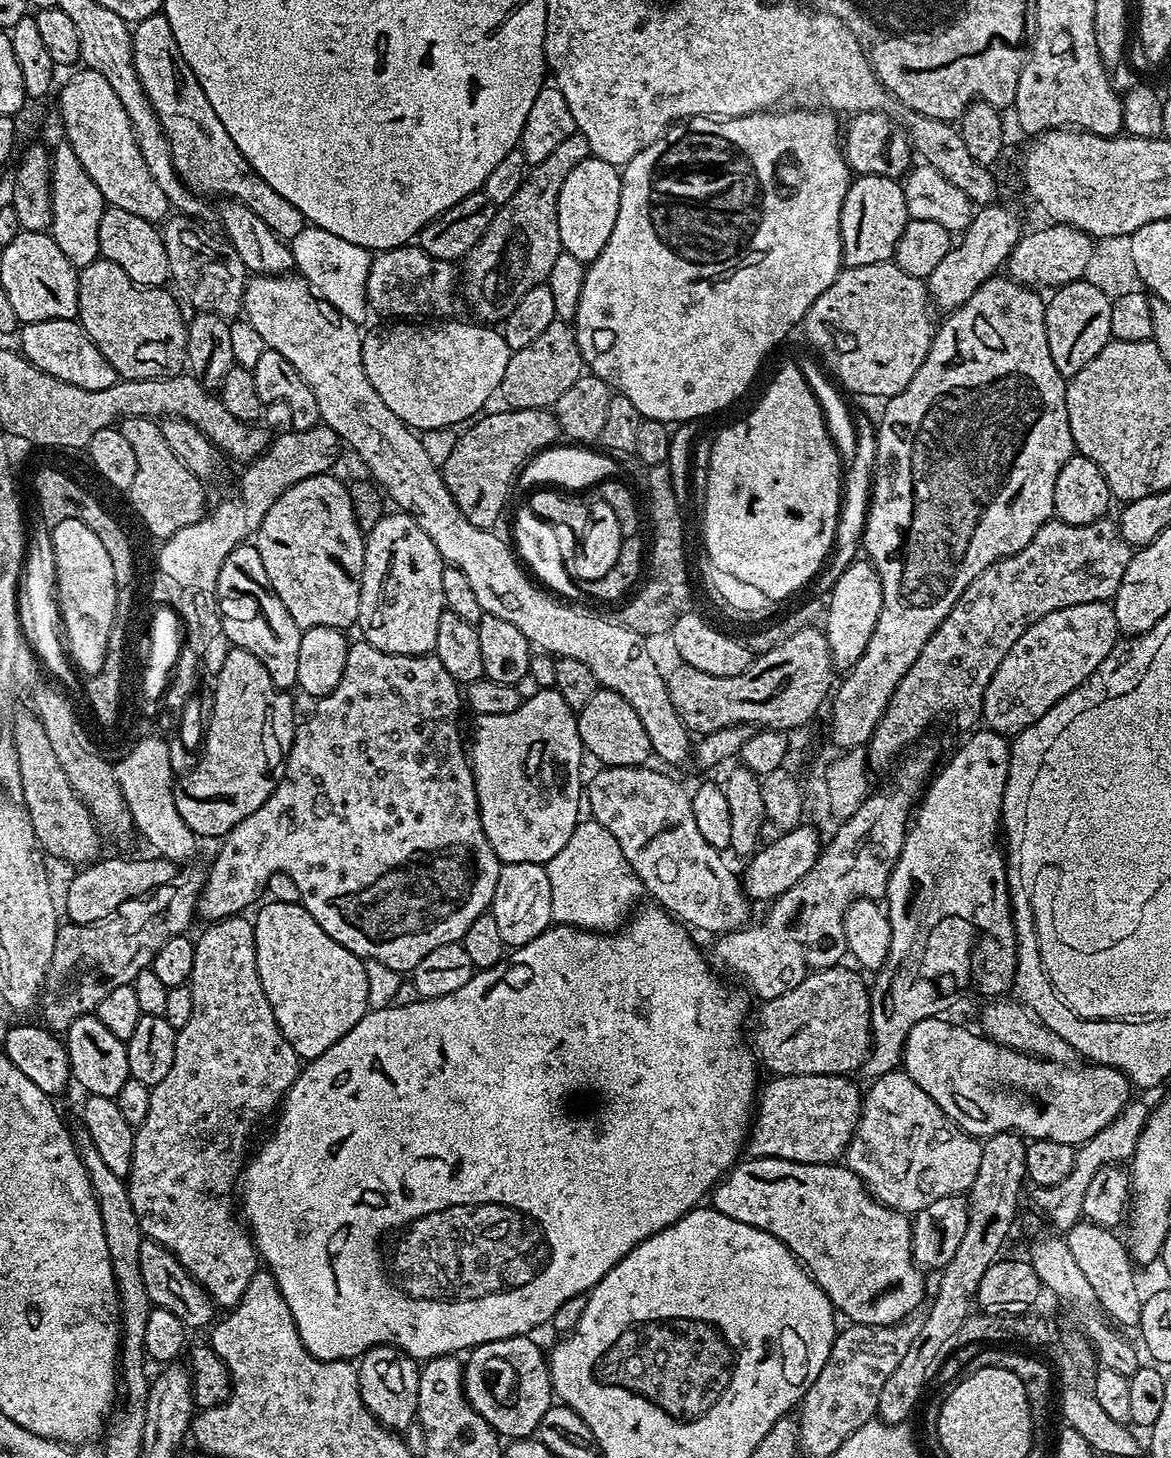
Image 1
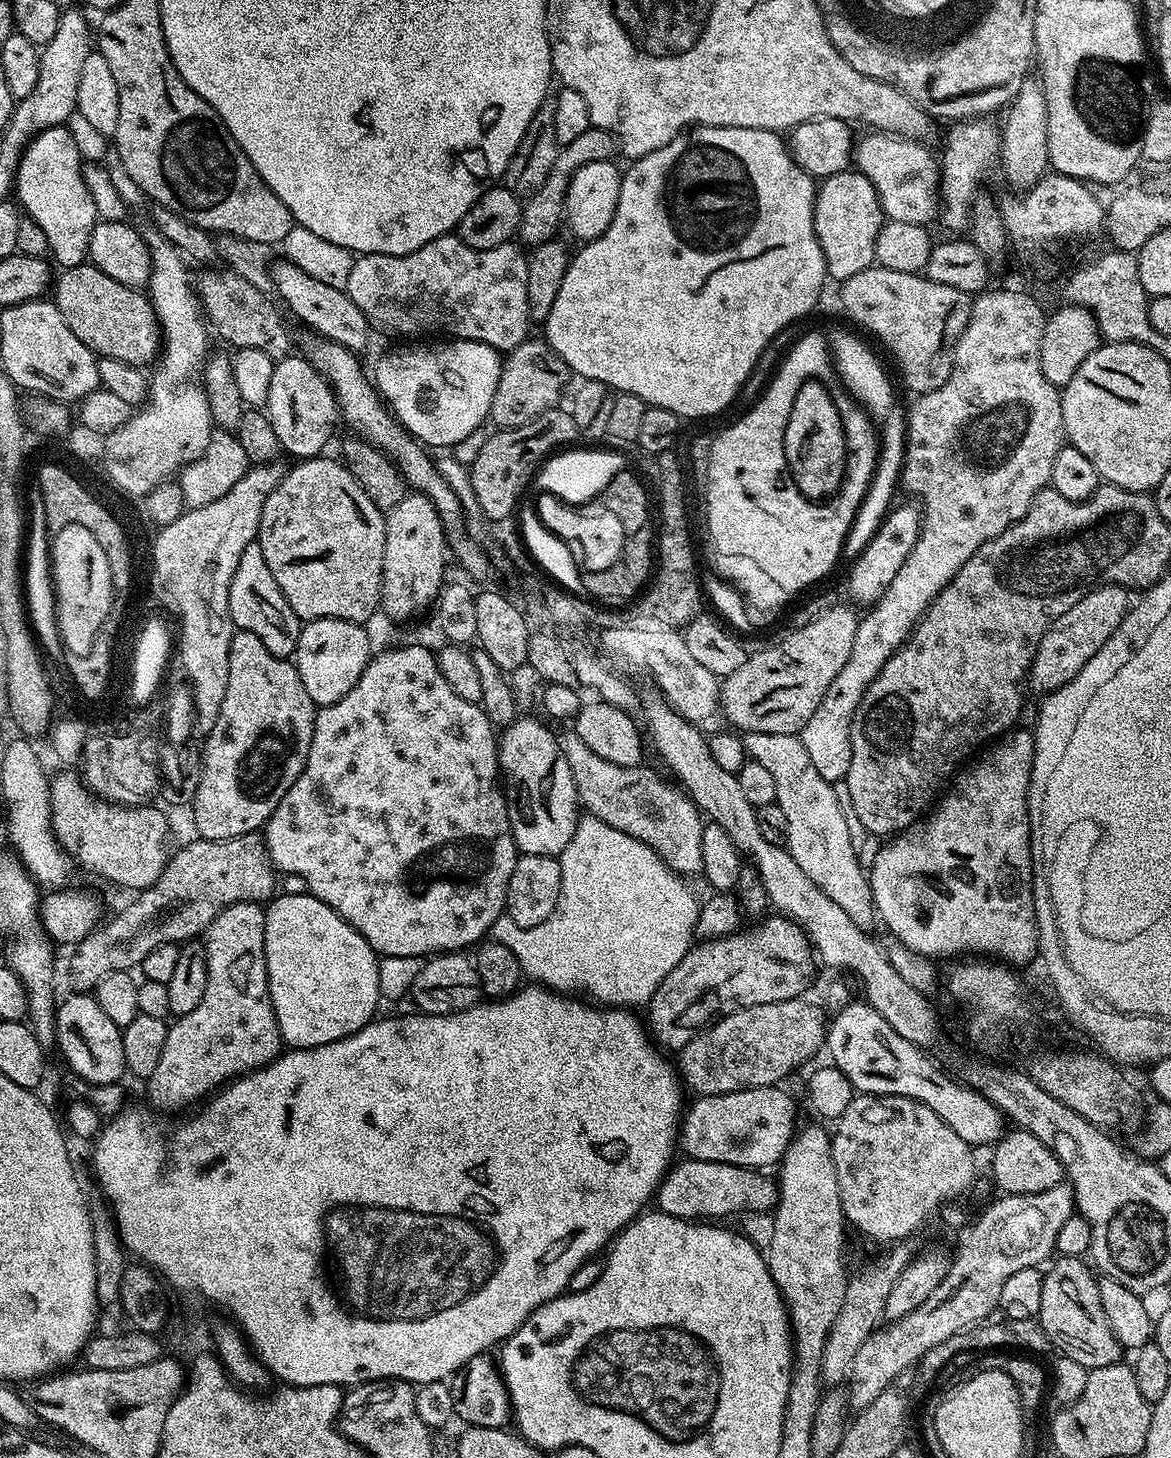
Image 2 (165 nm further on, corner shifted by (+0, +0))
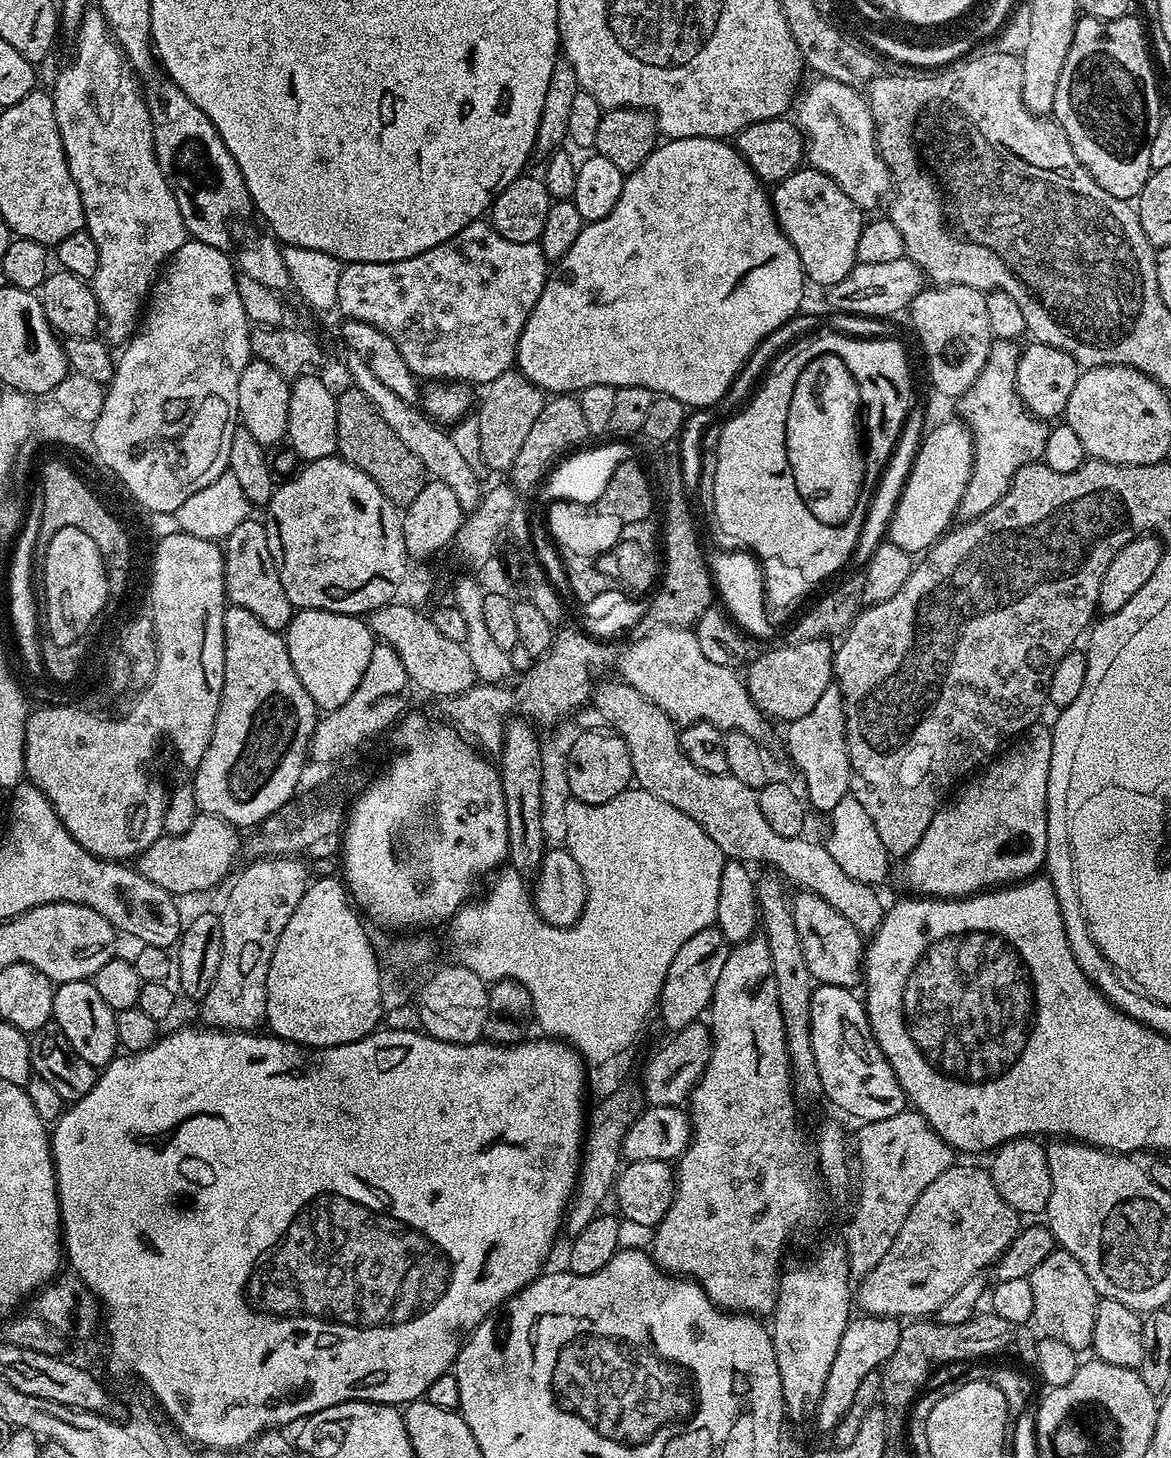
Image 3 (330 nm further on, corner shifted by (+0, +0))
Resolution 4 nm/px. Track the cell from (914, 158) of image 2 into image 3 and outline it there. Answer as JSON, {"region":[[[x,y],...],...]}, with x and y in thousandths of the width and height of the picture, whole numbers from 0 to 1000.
{"region":[[[694,55],[678,71],[678,82],[687,92],[689,112],[711,123],[735,144],[750,142],[751,136],[753,140],[759,134],[762,120],[748,102],[748,87],[739,64],[720,56]]]}

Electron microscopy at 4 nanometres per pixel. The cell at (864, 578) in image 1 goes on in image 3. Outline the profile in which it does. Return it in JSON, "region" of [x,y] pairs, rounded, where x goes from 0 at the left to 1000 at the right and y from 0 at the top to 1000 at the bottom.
{"region":[[[814,287],[787,301],[782,316],[772,331],[767,347],[758,359],[757,370],[777,380],[788,380],[814,361],[820,350],[822,339],[830,324],[830,299],[826,292]]]}

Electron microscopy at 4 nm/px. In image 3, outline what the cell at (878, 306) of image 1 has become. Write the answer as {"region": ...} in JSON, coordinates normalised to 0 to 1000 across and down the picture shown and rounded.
{"region":[[[808,195],[792,196],[779,205],[779,225],[789,238],[789,247],[792,249],[792,258],[806,272],[819,273],[839,257],[845,243],[849,231],[842,213],[842,202],[828,196]]]}

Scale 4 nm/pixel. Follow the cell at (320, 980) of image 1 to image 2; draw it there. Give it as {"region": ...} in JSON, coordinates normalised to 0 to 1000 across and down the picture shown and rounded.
{"region":[[[255,611],[247,615],[237,614],[225,623],[229,681],[239,713],[247,719],[271,719],[302,710],[307,705],[318,702],[322,696],[321,688],[326,686],[323,676],[323,654],[314,648],[313,643],[309,643],[309,641],[306,641],[306,638],[302,638],[302,635],[299,635],[299,632],[293,631],[284,623],[278,621],[278,619],[262,611]]]}

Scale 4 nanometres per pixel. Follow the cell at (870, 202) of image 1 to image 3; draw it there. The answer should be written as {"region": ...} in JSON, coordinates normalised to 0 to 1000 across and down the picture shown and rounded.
{"region":[[[684,114],[658,130],[659,145],[671,163],[681,171],[687,190],[697,195],[710,196],[719,193],[733,180],[733,160],[740,153],[739,146],[705,119]]]}

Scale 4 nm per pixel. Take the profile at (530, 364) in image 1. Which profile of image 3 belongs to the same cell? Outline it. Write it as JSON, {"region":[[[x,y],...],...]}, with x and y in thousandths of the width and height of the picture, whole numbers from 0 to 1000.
{"region":[[[442,254],[425,257],[422,262],[412,264],[411,269],[413,270],[408,272],[408,279],[406,281],[406,305],[410,307],[410,316],[424,324],[433,324],[439,314],[442,314],[442,309],[446,309],[446,303],[449,303],[449,298],[453,298],[456,289],[459,289],[459,284],[463,284],[466,270]]]}

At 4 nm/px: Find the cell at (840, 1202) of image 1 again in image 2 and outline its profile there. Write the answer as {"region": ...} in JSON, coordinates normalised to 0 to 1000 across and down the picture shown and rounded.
{"region":[[[588,794],[583,795],[584,797],[575,798],[561,815],[558,821],[561,829],[573,835],[579,835],[581,837],[614,837],[623,833],[635,831],[640,829],[646,831],[648,829],[658,829],[664,822],[664,815],[662,811],[655,809],[653,805],[641,801],[632,801],[620,798],[606,798],[605,796],[596,796]]]}

